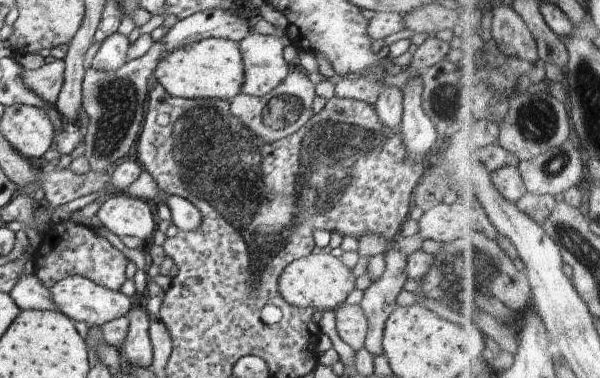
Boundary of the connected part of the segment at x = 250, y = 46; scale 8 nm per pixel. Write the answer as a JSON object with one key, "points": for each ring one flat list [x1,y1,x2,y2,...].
{"points":[[252,32,239,43,243,59,243,84,240,92,249,96,265,96,289,74,283,50,291,40,285,36,273,36]]}

